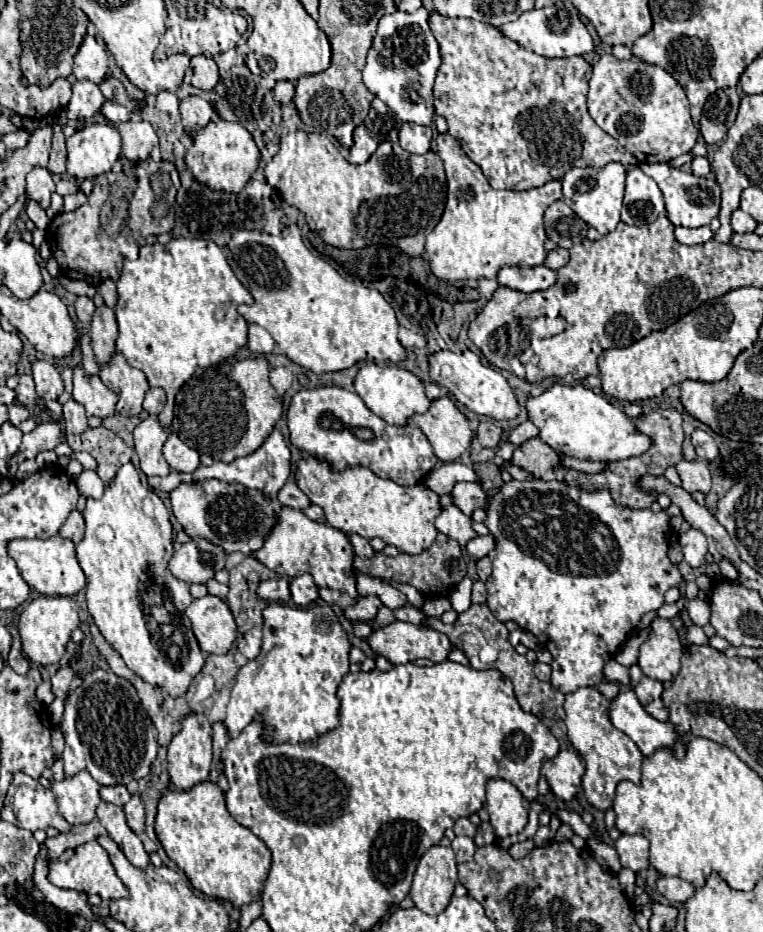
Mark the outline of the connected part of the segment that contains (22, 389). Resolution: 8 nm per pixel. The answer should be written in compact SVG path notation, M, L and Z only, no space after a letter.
M22 374L20 376L20 384L16 388L16 394L18 394L18 402L24 404L26 408L32 408L38 400L38 394L36 394L36 388L34 388L34 380L30 374Z

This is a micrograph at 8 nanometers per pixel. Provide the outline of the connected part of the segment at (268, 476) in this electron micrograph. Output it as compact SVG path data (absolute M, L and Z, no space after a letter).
M274 428L270 432L270 436L266 438L266 442L252 454L248 456L242 456L242 458L236 458L234 462L226 464L226 462L216 462L214 466L206 468L206 466L200 466L198 470L194 470L192 474L184 474L171 472L166 477L153 476L148 477L147 482L154 490L162 490L165 492L171 492L181 483L202 482L202 480L208 480L208 478L216 478L216 480L222 480L222 482L228 482L228 484L242 484L246 488L254 488L254 490L260 490L268 496L276 496L276 492L284 486L284 482L288 480L290 476L290 448L284 440L284 436L280 434L278 428Z

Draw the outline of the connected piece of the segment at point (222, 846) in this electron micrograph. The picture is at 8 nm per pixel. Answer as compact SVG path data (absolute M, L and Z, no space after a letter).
M206 780L190 790L166 790L158 802L156 836L168 858L186 872L190 884L208 898L228 900L236 908L260 898L262 882L270 870L270 850L226 810L224 792Z

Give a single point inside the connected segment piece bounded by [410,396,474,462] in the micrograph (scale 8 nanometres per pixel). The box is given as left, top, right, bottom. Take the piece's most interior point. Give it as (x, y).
(446, 428)

